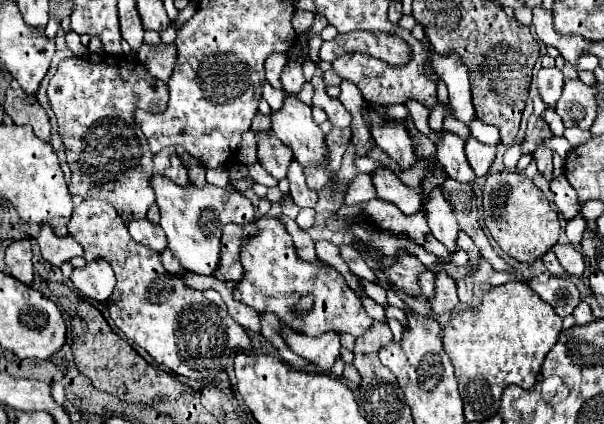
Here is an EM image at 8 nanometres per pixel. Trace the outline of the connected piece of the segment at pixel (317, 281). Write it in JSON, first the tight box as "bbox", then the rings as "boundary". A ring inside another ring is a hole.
{"bbox":[234,216,374,338],"boundary":[[[260,216],[258,220],[254,220],[254,224],[260,228],[260,234],[248,238],[242,246],[240,258],[244,266],[244,278],[234,288],[236,300],[248,304],[258,314],[276,314],[280,322],[284,322],[284,326],[306,336],[348,332],[354,338],[360,338],[368,328],[372,328],[374,320],[366,314],[362,300],[346,286],[340,272],[336,272],[328,264],[324,268],[320,262],[300,260],[286,226],[278,218]],[[306,294],[314,296],[314,310],[304,316],[296,316],[294,312],[290,312],[290,308]]]}

